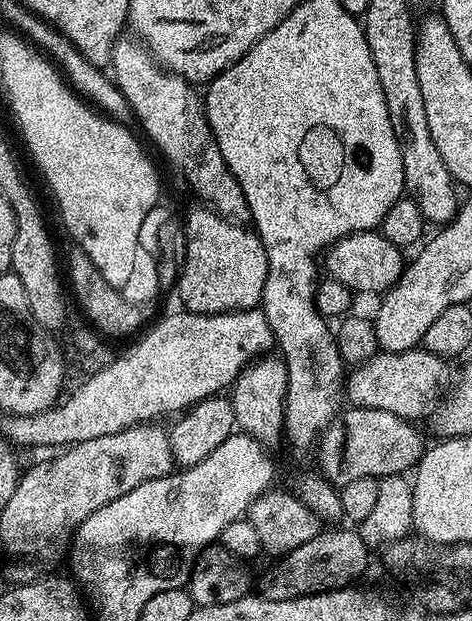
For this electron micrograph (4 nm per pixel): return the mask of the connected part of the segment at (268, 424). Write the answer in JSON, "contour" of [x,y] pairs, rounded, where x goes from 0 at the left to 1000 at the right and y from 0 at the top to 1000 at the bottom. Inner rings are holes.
{"contour":[[[589,573],[540,576],[498,612],[483,639],[496,665],[496,684],[515,699],[528,699],[549,715],[597,712],[602,705],[602,663],[606,662],[606,585]]]}

